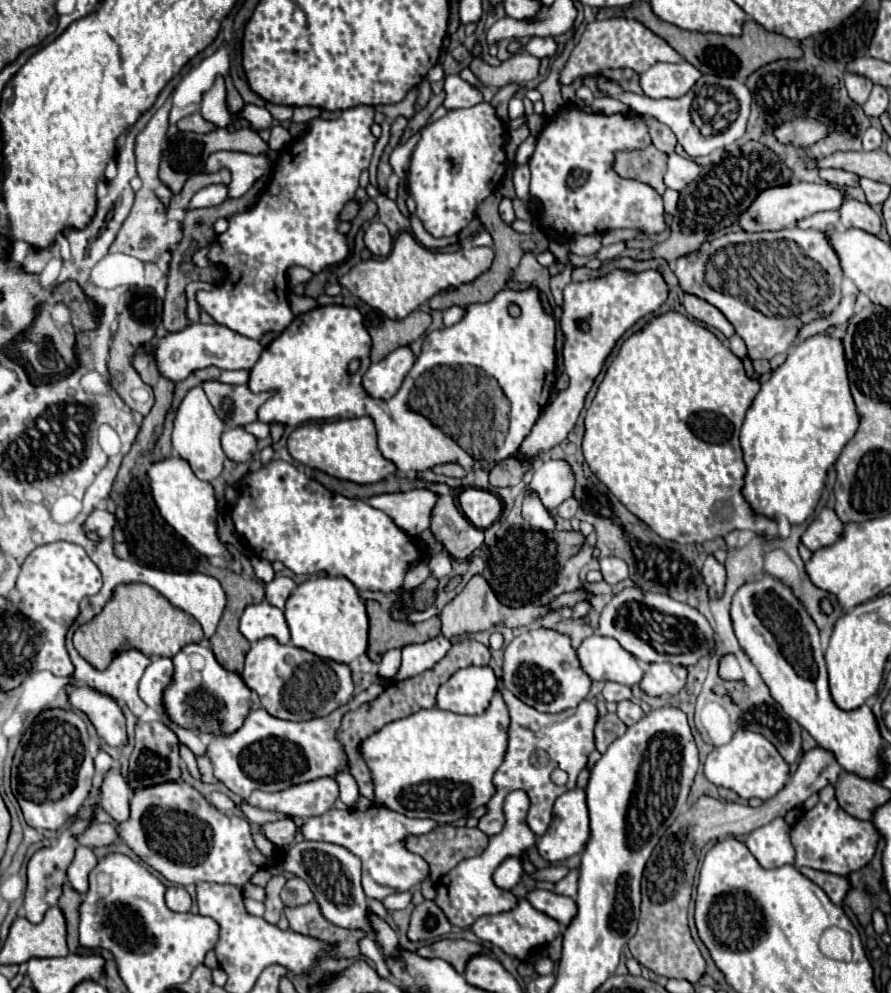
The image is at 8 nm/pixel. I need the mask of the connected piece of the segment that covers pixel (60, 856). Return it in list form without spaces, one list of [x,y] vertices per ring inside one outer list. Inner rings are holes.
[[[89,797],[83,807],[81,807],[81,817],[59,837],[59,843],[53,845],[53,847],[45,847],[45,849],[39,849],[31,859],[29,859],[29,865],[27,865],[27,877],[29,877],[29,885],[27,885],[27,891],[25,891],[25,917],[31,921],[31,923],[39,923],[45,915],[45,911],[53,905],[57,905],[57,899],[61,895],[61,887],[65,883],[65,871],[69,867],[69,863],[73,861],[73,855],[75,855],[75,835],[79,835],[87,823],[91,821],[93,817],[93,809],[97,807],[95,799]]]

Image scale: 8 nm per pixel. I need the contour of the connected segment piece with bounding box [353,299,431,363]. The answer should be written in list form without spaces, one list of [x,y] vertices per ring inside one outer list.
[[[355,299],[353,305],[359,307],[359,311],[363,313],[365,327],[373,339],[373,347],[371,347],[373,363],[381,361],[393,349],[413,343],[431,325],[431,315],[425,311],[413,311],[405,319],[393,321],[393,319],[387,319],[381,311],[369,307],[367,303],[363,303],[359,299]]]

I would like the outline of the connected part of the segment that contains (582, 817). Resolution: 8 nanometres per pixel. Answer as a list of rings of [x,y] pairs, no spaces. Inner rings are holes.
[[[573,789],[563,793],[553,807],[553,821],[537,841],[539,855],[549,863],[559,863],[579,853],[589,839],[589,815],[585,791]]]

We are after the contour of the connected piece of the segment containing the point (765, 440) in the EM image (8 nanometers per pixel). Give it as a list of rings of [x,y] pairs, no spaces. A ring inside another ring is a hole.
[[[819,333],[797,343],[789,349],[785,363],[771,373],[767,383],[761,385],[741,427],[741,449],[747,465],[743,485],[745,499],[755,511],[767,517],[785,515],[789,523],[803,523],[817,507],[827,469],[837,461],[843,445],[855,435],[857,425],[859,417],[849,391],[841,339],[835,339],[829,333]]]

